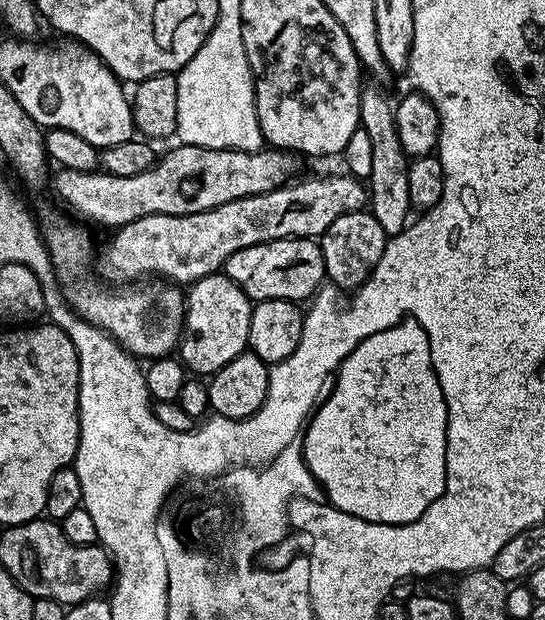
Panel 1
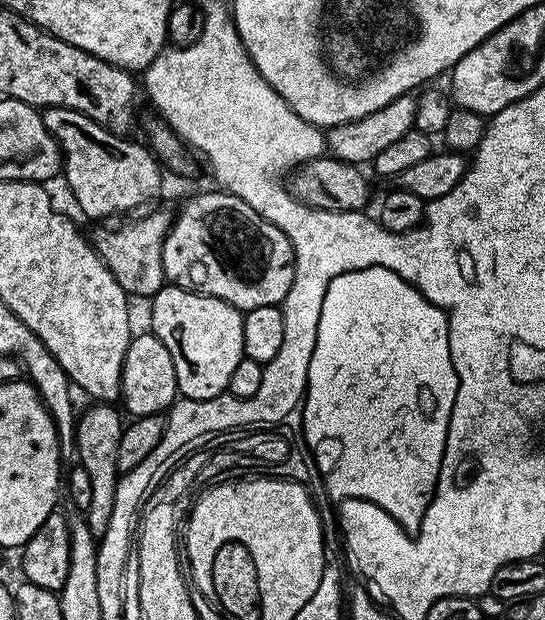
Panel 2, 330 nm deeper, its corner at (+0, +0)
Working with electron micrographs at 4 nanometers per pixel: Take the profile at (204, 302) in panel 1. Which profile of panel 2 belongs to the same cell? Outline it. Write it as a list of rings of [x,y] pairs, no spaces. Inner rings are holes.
[[[175,286],[161,288],[151,297],[150,304],[152,304],[151,331],[166,346],[166,350],[170,350],[170,358],[174,358],[177,393],[185,400],[212,400],[216,396],[225,395],[230,374],[234,374],[238,362],[245,359],[242,346],[244,313],[230,306],[230,302],[222,302],[222,298],[203,296],[201,292],[191,292]]]

